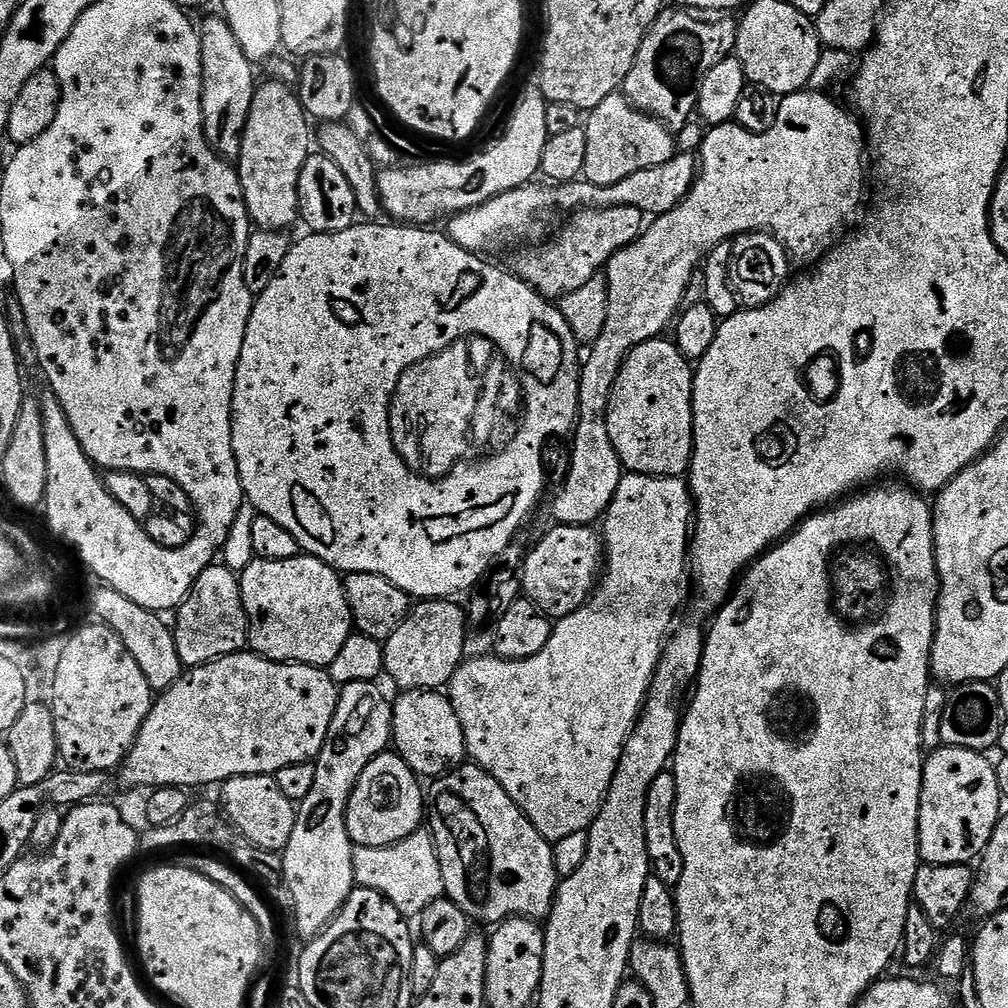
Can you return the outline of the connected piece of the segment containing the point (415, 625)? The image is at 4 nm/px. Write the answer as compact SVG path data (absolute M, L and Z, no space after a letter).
M426 600L417 603L398 630L383 641L384 670L400 690L440 690L450 681L466 659L464 653L464 628L466 612L456 602Z

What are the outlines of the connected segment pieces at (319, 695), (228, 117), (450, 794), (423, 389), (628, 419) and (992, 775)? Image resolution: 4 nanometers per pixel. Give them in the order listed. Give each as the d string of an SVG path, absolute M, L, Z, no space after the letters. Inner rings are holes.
M251 650L235 652L229 656L211 660L209 664L202 664L198 668L185 671L180 679L174 682L174 686L170 686L153 699L150 714L146 714L146 720L142 722L142 728L138 730L138 736L128 752L128 757L120 765L118 775L132 788L155 790L174 787L193 790L192 788L198 787L199 784L220 786L224 781L235 776L270 776L286 766L307 764L315 761L317 754L322 750L322 742L326 742L326 734L334 718L337 695L338 686L328 677L327 671L322 668L311 668L308 664L281 664L279 660L268 660Z
M223 15L208 16L199 21L200 53L202 54L202 118L206 142L223 160L240 159L242 136L250 118L250 106L258 87L257 69L242 54L242 45L234 38Z
M465 762L460 767L455 768L453 772L448 772L445 776L433 779L431 784L432 789L429 787L426 792L426 824L434 838L438 862L442 866L444 896L453 900L468 915L469 921L475 923L477 920L480 924L495 926L501 924L504 920L508 920L511 916L524 916L527 920L543 921L552 910L552 903L556 897L558 887L558 877L554 870L554 854L549 840L542 834L538 834L538 830L534 830L530 818L526 818L526 814L522 814L522 810L513 802L510 794L506 794L506 790L502 790L502 786L498 786L498 782L493 776L474 763Z
M470 336L459 340L455 351L472 356L480 352L480 360L456 360L453 372L444 373L448 356L441 354L423 360L398 382L392 395L390 434L397 454L408 463L411 472L429 478L446 475L455 464L463 464L472 454L471 445L484 440L495 418L495 407L502 402L506 383L506 361L488 340ZM473 388L476 392L468 392Z
M668 338L647 340L632 349L624 358L624 365L620 367L618 378L612 387L610 402L608 403L608 429L610 430L610 442L614 442L614 450L620 459L620 467L629 473L637 472L643 476L679 476L683 477L692 464L692 378L693 365L679 352L675 343Z
M941 746L927 753L920 795L920 859L926 864L971 865L990 842L1002 809L998 778L993 761L983 752Z

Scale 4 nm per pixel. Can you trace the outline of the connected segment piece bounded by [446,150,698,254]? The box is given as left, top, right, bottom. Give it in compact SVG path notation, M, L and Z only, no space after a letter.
M684 150L677 151L676 155L670 158L670 162L662 162L662 166L650 166L650 170L638 170L638 174L630 174L630 178L622 178L622 182L611 184L605 188L599 188L597 184L589 184L583 179L573 180L570 184L555 185L552 193L551 187L545 186L540 182L524 184L521 188L515 188L509 192L503 192L500 196L495 196L494 199L486 201L485 204L474 206L465 212L458 212L455 216L447 221L446 235L458 246L462 246L467 252L475 252L477 254L487 253L487 248L490 251L496 252L499 248L504 248L507 244L516 244L520 240L520 236L534 235L540 228L540 215L547 208L552 208L557 204L560 208L568 208L567 210L579 210L585 208L609 208L610 206L634 206L638 210L644 212L645 217L655 218L672 212L674 206L678 206L686 198L686 194L692 188L692 183L696 180L698 171L698 160L695 155L692 156Z

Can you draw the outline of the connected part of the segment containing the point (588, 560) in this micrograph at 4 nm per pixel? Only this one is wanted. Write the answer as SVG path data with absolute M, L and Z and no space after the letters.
M556 524L524 557L523 595L545 616L561 620L592 599L605 563L604 541L595 527Z

